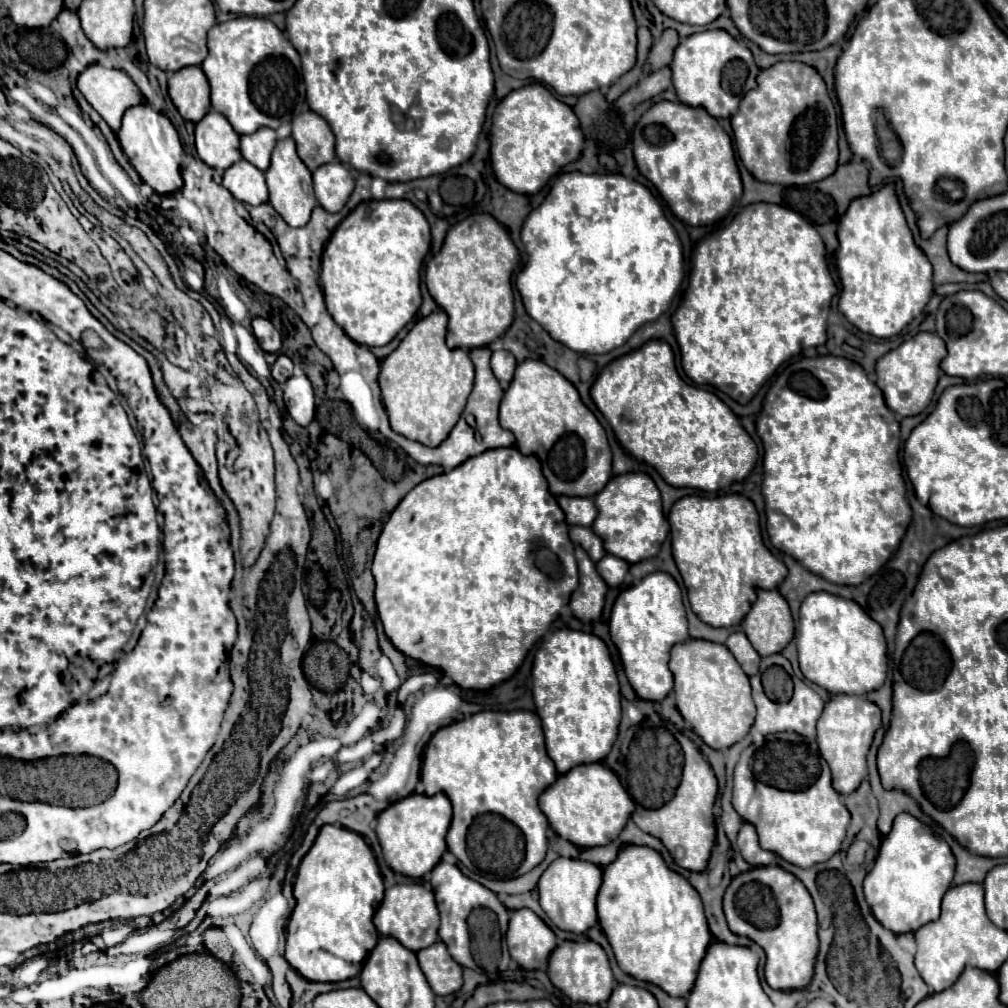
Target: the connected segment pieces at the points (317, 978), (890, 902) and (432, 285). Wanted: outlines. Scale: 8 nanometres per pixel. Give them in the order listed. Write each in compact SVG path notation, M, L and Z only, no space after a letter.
M323 826L315 838L315 844L299 864L293 894L297 904L287 926L287 962L291 962L291 966L295 966L299 974L303 974L303 978L313 982L341 982L357 976L367 954L375 948L377 930L371 920L383 900L383 878L365 840L343 826Z
M903 812L895 818L891 832L883 836L875 864L865 876L863 892L879 922L895 934L905 934L939 918L941 898L949 890L953 874L955 856L947 842L935 836L927 824Z
M471 214L449 228L441 252L425 268L429 294L449 316L449 348L487 346L511 326L515 314L511 274L517 262L519 252L509 232L491 214Z

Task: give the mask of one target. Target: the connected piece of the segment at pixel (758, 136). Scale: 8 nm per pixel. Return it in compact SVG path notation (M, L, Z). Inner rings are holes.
M777 62L757 76L757 88L743 96L731 128L743 166L759 180L803 186L831 176L839 166L839 128L823 76L803 62Z

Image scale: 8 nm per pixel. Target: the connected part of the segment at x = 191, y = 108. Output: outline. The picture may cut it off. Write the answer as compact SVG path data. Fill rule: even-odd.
M187 66L177 70L169 80L169 96L177 106L179 114L185 120L199 122L211 104L209 104L209 82L199 66Z

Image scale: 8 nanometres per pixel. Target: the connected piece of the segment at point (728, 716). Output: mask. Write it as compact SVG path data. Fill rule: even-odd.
M693 638L679 642L671 648L669 670L675 678L673 694L677 708L707 746L715 750L729 748L749 732L755 720L749 676L741 670L725 644Z

